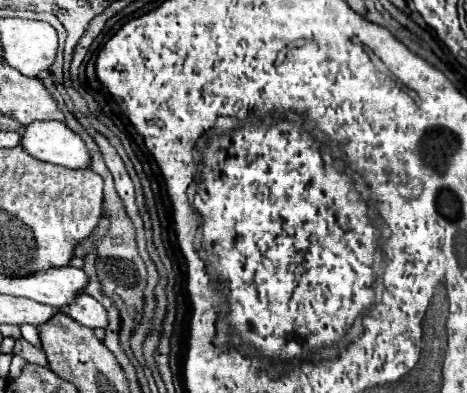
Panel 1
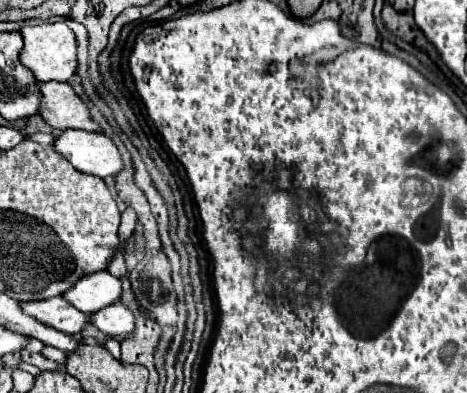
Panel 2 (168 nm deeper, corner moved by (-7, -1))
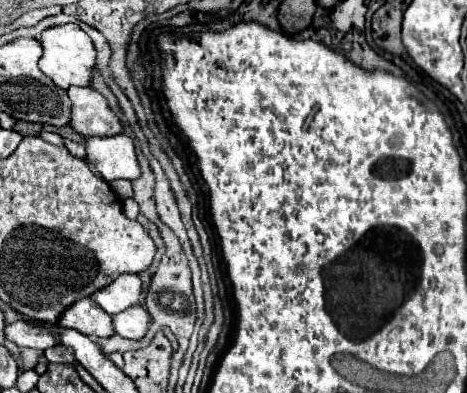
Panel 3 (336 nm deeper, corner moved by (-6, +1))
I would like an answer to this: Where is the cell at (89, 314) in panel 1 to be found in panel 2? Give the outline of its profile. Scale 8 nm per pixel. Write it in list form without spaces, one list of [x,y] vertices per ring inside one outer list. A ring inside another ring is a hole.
[[[121,301],[91,315],[93,325],[107,335],[127,335],[135,329],[135,315]]]

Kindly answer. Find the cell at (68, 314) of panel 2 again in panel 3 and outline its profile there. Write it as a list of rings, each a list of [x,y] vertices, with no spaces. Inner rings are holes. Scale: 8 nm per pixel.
[[[80,299],[80,301],[72,303],[58,317],[58,325],[76,329],[88,337],[110,337],[110,335],[114,335],[112,317],[106,315],[106,311],[98,309],[98,305],[90,303],[88,299]]]

